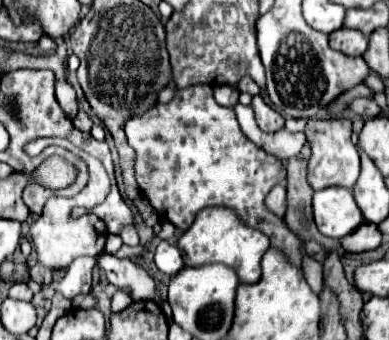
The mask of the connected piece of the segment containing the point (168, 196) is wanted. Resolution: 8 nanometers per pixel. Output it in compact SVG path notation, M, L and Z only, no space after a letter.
M209 84L177 88L169 104L155 104L145 114L129 118L125 134L137 152L137 182L159 216L185 232L201 208L235 208L249 226L261 230L271 240L271 246L279 246L295 266L301 266L299 238L265 204L269 190L285 180L285 164L255 146L241 132L233 108L219 106Z

